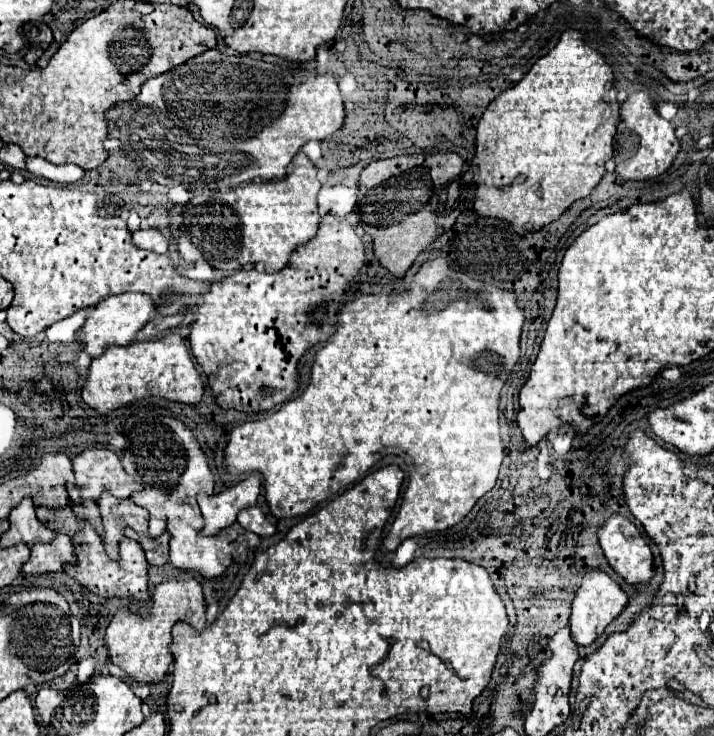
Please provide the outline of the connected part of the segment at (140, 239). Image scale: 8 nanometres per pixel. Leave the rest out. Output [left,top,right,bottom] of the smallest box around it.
[134,229,170,253]

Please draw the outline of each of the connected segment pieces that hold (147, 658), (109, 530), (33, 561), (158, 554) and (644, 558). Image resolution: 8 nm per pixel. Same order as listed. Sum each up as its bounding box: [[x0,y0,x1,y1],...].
[[104,579,206,683],[100,495,148,559],[22,533,76,575],[138,531,170,565],[598,515,654,585]]

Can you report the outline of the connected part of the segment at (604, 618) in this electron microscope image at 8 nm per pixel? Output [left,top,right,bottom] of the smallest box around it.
[570,571,628,647]

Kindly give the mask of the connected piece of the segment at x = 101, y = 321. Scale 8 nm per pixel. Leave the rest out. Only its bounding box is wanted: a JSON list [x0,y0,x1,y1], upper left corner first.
[80,293,154,357]

